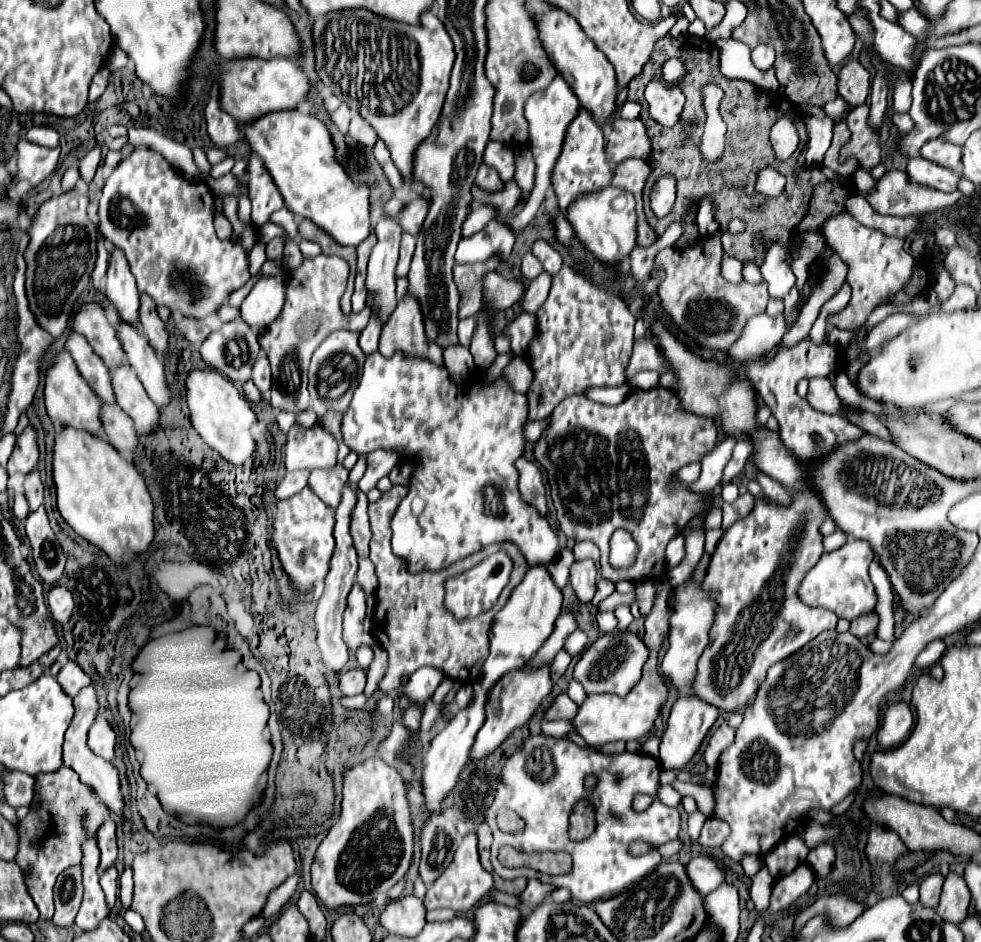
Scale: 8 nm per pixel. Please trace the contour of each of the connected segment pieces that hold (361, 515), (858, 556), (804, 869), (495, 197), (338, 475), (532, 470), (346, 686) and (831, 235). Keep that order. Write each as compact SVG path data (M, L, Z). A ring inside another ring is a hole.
M358 491L358 503L352 511L352 537L354 537L354 545L356 545L356 551L360 557L368 557L368 543L370 543L370 537L372 537L372 531L370 531L370 523L368 523L368 497L366 493Z
M850 539L844 547L832 551L832 553L824 553L818 561L818 565L814 565L804 581L798 587L798 597L802 603L812 605L812 607L824 607L834 611L838 617L852 621L854 617L860 615L868 615L876 611L878 605L878 595L874 591L874 585L870 581L868 575L868 565L874 559L872 547L868 541L864 539Z
M800 863L800 867L788 875L782 875L772 885L768 913L776 913L780 909L788 909L798 897L802 897L814 883L814 871L810 865Z
M514 181L506 183L504 191L500 191L500 193L484 193L476 185L472 185L472 195L474 195L474 199L478 199L478 201L482 201L486 205L494 205L500 213L512 211L518 205L518 201L522 199L520 187Z
M338 465L328 471L320 471L320 469L312 471L308 485L328 507L336 509L340 503L340 491L346 485L346 481L348 481L348 471L342 465Z
M520 457L516 461L516 469L520 475L520 479L518 479L520 497L528 505L536 507L540 511L540 515L546 515L546 489L544 489L544 481L542 481L542 473L540 473L538 465Z
M350 669L340 675L340 691L344 695L358 695L366 687L366 673L362 669Z
M846 211L826 219L826 223L822 227L822 235L826 237L828 247L848 263L848 267L850 267L848 283L852 287L852 299L846 305L846 309L842 309L840 313L828 315L826 321L830 327L852 331L854 341L860 341L866 335L864 327L866 327L870 313L876 307L890 303L892 297L904 289L908 279L912 279L912 275L916 271L916 259L904 251L904 247L902 247L904 239L886 237L884 233L880 233L876 229L868 229L862 223L858 223L856 219L852 219Z

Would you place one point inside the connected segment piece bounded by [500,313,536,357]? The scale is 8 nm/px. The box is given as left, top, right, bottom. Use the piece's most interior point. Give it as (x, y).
(523, 328)

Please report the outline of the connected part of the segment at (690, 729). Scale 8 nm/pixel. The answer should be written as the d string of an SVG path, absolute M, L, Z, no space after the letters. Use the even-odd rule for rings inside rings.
M680 695L672 707L668 727L666 727L662 741L660 741L660 763L662 763L662 767L669 770L683 769L684 765L694 757L694 753L698 751L702 739L706 737L708 729L714 725L716 719L718 719L716 707L712 707L710 703L704 703L702 699L696 699L696 695Z

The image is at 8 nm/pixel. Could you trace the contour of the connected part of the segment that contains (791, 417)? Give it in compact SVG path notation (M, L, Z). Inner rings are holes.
M810 337L802 339L800 343L792 347L780 347L770 361L764 361L764 355L746 359L742 363L744 375L748 381L752 381L754 389L758 389L760 397L764 403L772 409L772 415L778 419L780 425L780 439L784 445L802 461L806 459L816 459L820 455L826 455L832 451L836 445L860 437L864 431L858 429L856 425L848 423L840 415L828 415L820 413L810 407L810 403L796 393L796 373L798 377L818 377L824 375L822 371L832 371L836 367L836 349L830 345L816 345L810 341Z

